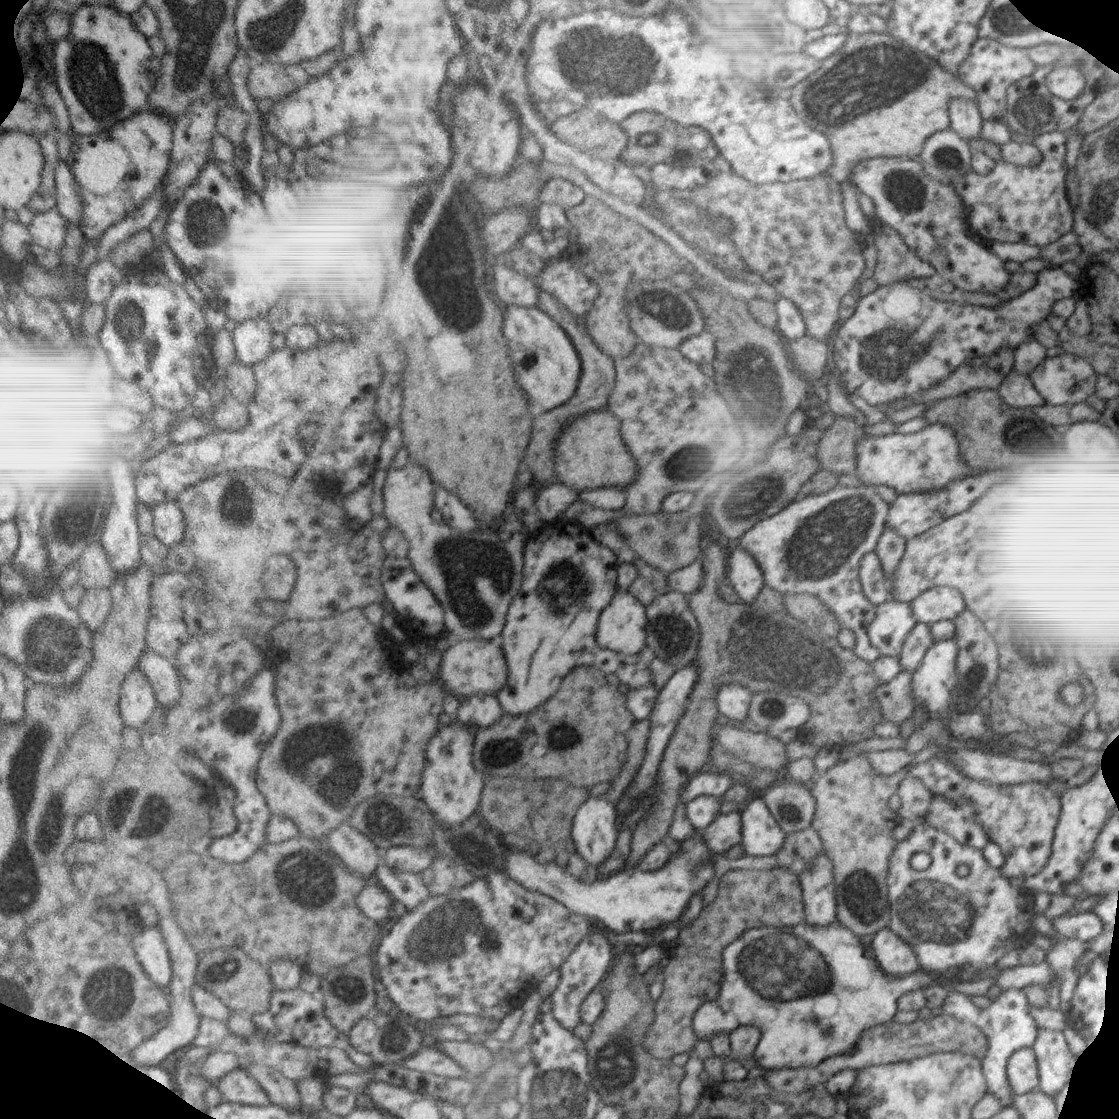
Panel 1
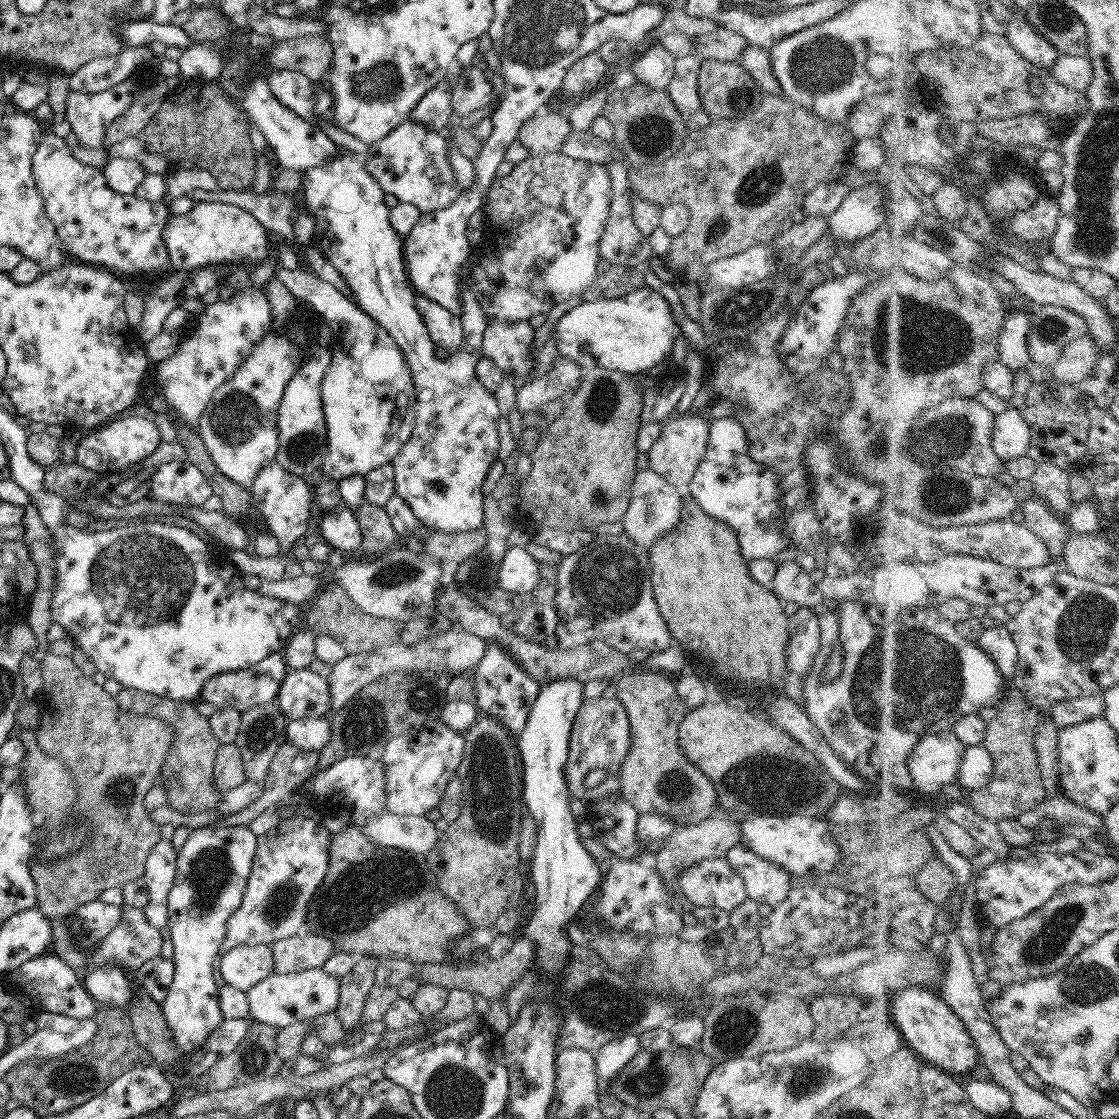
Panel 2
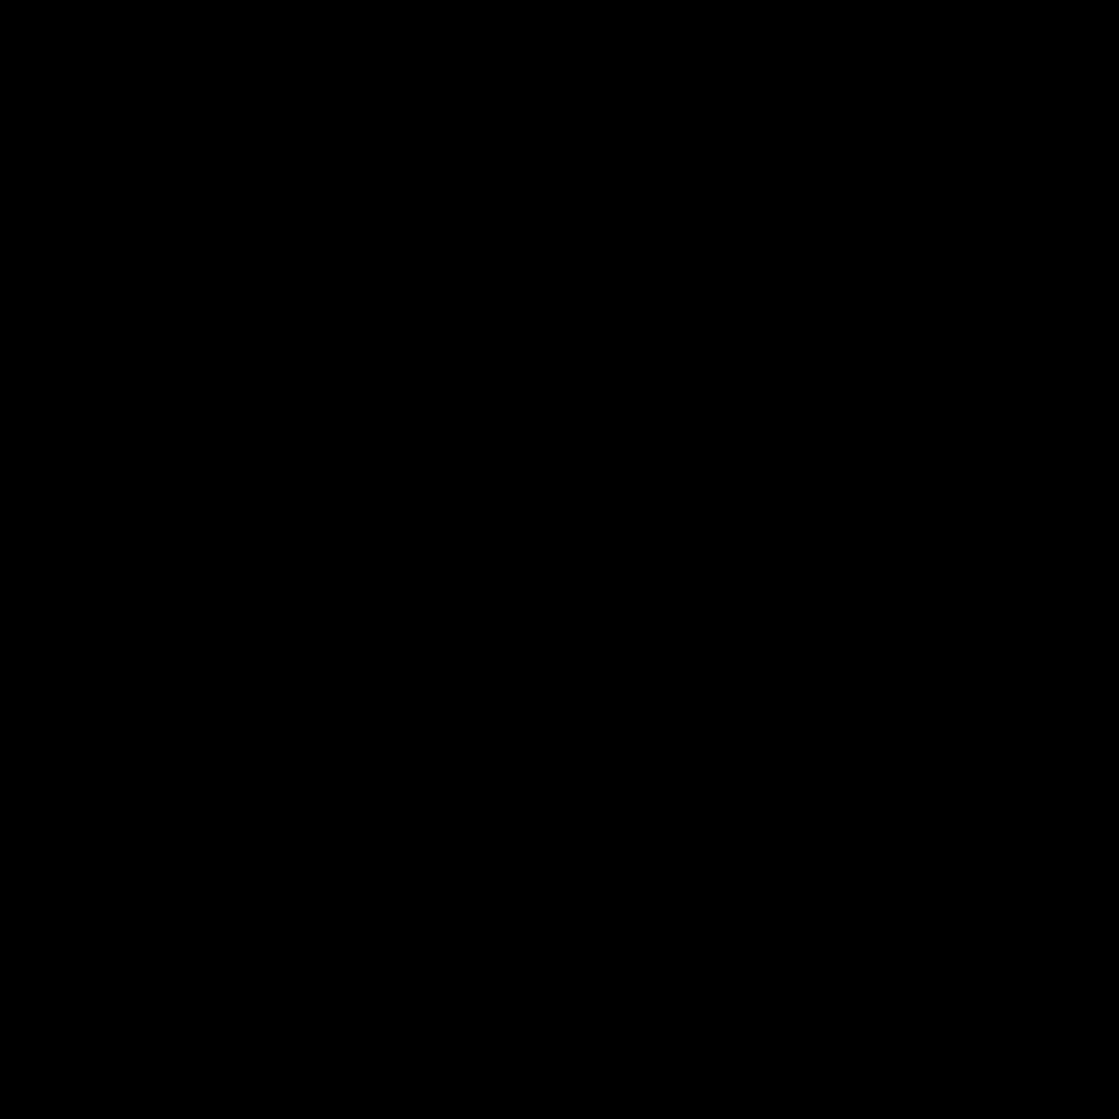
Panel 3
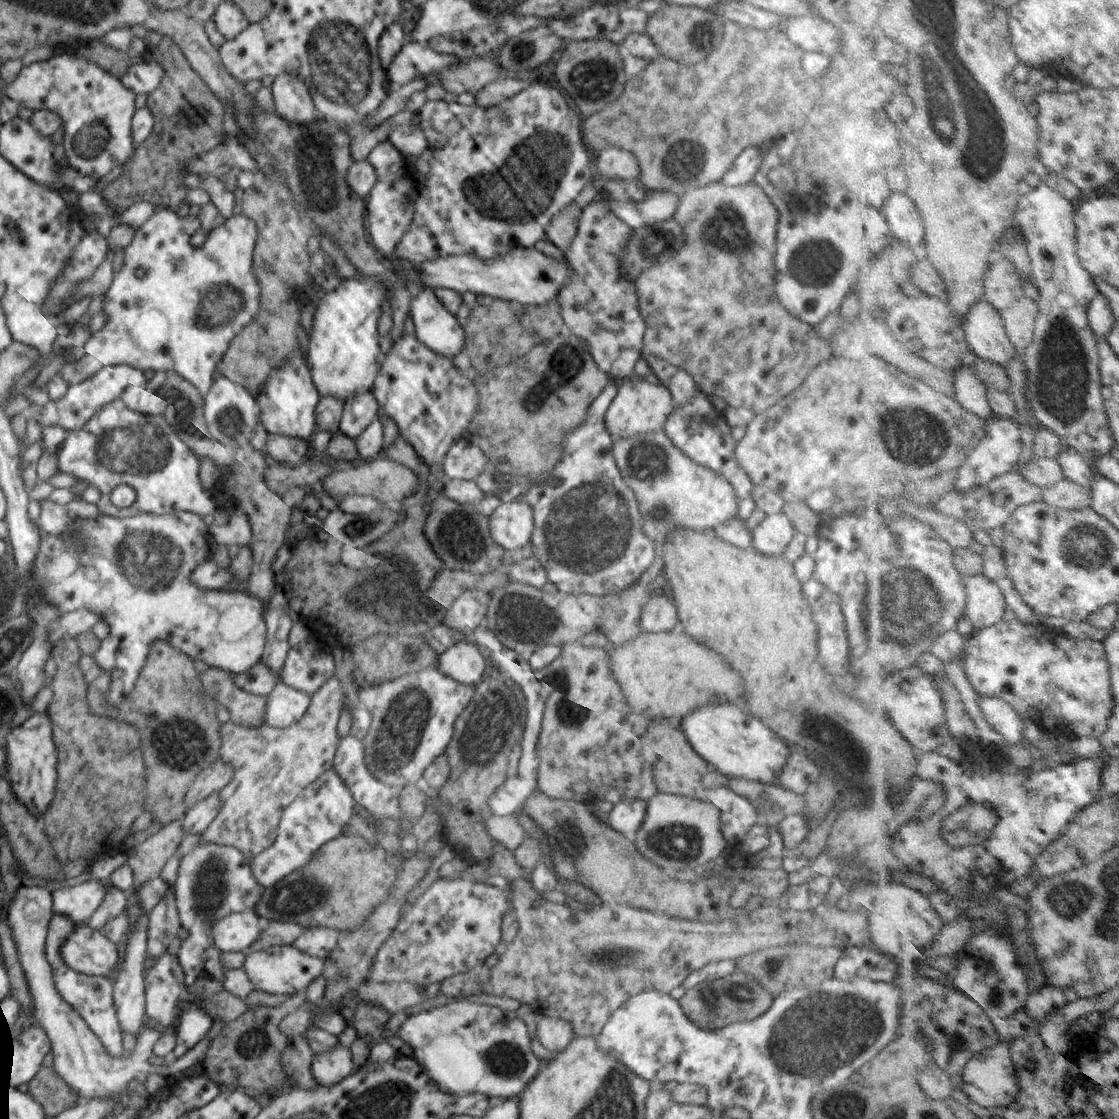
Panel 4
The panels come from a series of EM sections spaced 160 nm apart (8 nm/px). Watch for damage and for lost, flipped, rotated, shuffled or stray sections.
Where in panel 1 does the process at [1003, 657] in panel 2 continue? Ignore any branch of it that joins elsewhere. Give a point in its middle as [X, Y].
[251, 336]

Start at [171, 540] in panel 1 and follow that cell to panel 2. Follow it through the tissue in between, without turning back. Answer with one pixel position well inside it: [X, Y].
[1013, 437]

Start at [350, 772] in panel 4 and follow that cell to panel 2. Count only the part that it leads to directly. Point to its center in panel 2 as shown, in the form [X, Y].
[419, 834]

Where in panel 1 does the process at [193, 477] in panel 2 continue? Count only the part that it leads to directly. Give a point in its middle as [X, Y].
[957, 926]

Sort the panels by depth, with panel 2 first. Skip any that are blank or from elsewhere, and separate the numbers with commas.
2, 4, 1

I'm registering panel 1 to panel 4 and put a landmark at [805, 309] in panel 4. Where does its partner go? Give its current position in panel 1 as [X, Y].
[266, 682]

